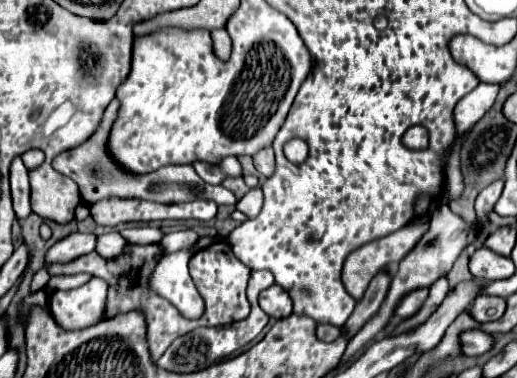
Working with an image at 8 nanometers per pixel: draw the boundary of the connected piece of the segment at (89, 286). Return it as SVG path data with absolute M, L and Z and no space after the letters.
M91 277L77 289L55 291L49 299L55 323L69 331L95 325L103 317L107 289L109 285L103 279Z

